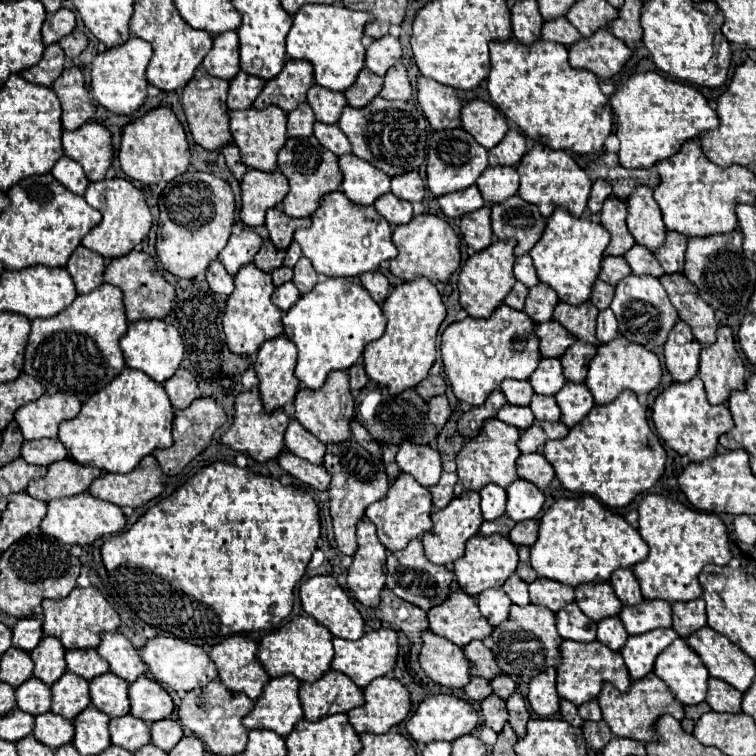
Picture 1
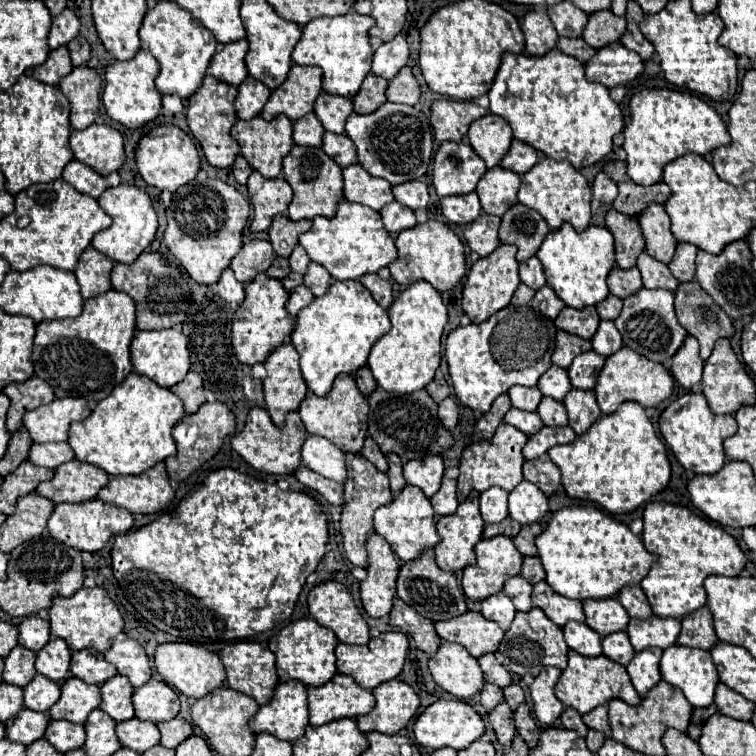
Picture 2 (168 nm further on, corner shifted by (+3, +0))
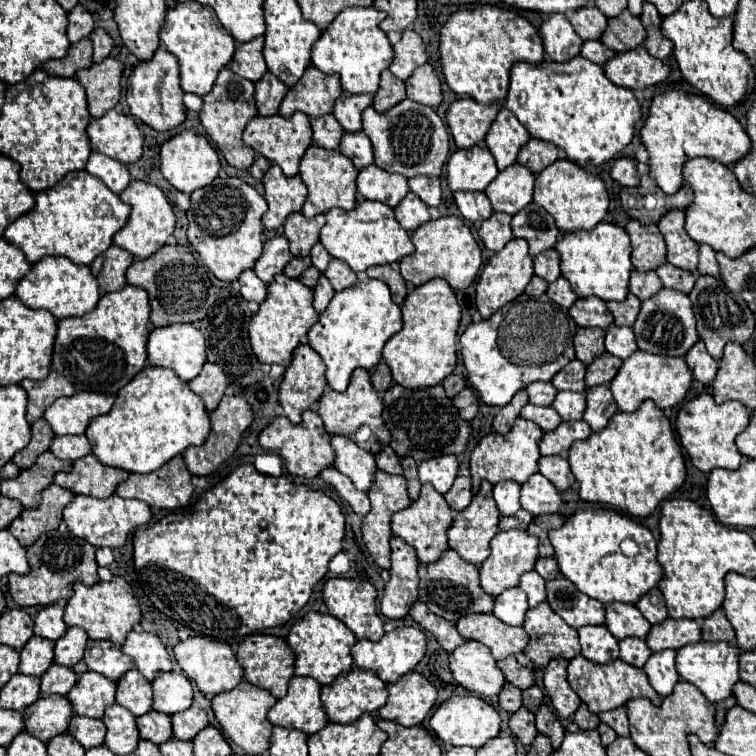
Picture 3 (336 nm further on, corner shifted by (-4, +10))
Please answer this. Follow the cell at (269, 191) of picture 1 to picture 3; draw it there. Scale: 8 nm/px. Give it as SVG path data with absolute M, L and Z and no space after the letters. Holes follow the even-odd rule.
M270 166L270 170L262 178L262 184L268 202L268 212L264 214L264 226L266 230L276 230L286 222L288 214L302 210L308 190L300 176L288 178L280 170L280 166Z

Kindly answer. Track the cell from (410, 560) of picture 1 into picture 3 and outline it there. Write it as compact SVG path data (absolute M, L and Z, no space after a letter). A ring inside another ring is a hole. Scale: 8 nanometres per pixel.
M446 550L444 558L434 562L434 566L420 566L420 602L448 622L458 622L468 614L490 614L494 610L494 598L480 588L478 568L462 560L454 550Z

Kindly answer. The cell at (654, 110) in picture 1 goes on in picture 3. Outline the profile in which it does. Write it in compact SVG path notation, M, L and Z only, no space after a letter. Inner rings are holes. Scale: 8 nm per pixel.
M670 90L652 100L650 116L640 130L640 138L650 154L650 174L666 194L676 194L682 188L682 168L690 158L706 156L724 166L734 166L752 150L750 136L728 110L704 96L682 90Z

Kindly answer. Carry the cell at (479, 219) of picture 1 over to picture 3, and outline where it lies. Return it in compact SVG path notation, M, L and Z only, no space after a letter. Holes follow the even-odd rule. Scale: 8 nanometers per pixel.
M494 212L492 218L482 222L478 234L480 234L480 238L488 250L500 252L506 246L506 242L512 240L510 222L512 222L512 216L500 214L500 212Z

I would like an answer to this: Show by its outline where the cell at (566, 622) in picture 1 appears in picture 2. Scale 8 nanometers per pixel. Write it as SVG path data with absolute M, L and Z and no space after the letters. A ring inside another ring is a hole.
M571 620L569 624L563 626L563 634L567 646L583 656L599 656L603 652L601 636L597 636L597 632L593 632L585 622Z

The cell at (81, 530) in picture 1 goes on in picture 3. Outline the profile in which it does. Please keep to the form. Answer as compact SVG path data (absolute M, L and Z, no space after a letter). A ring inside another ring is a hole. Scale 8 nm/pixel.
M114 494L112 498L106 498L106 500L92 498L92 496L76 496L64 508L64 522L68 524L70 532L84 538L86 542L90 542L96 548L102 548L102 546L122 548L128 540L128 534L134 528L148 524L150 518L152 518L152 512L150 512L148 504L144 504L140 500L124 500L118 494Z

